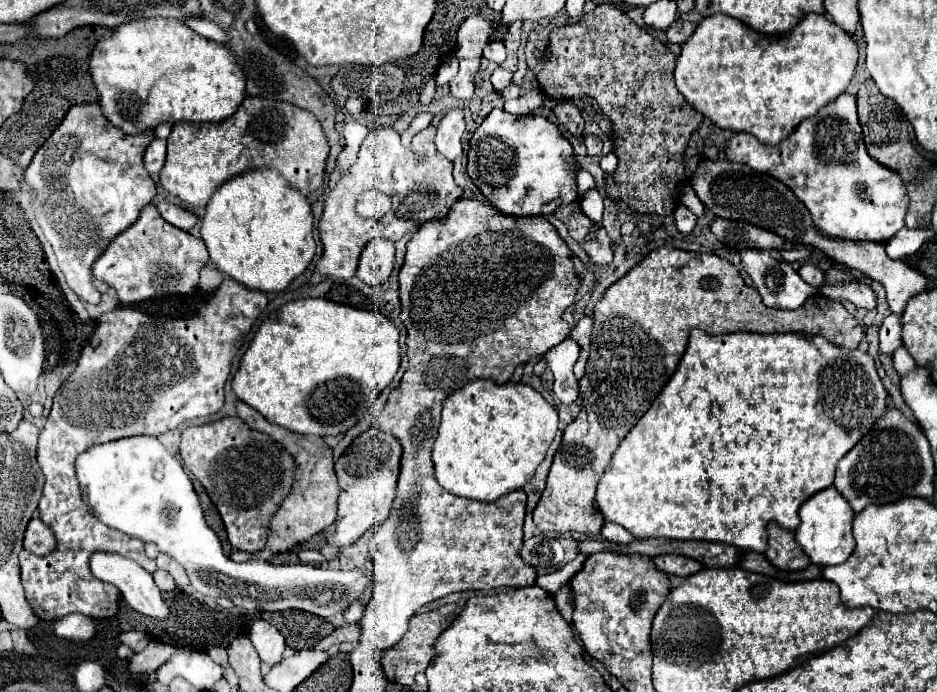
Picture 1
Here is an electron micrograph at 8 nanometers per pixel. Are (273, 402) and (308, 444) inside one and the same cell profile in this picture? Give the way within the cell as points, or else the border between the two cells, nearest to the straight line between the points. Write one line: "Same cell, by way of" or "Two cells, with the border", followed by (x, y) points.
Two cells, with the border (239, 400), (252, 407), (252, 409), (259, 411), (264, 419), (267, 419), (274, 425), (279, 425), (296, 433), (319, 435), (325, 438)

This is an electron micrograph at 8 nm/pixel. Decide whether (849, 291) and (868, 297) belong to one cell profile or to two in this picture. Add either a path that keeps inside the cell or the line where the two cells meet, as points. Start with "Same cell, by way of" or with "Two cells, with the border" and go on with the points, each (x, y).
Same cell, by way of (849, 292)

